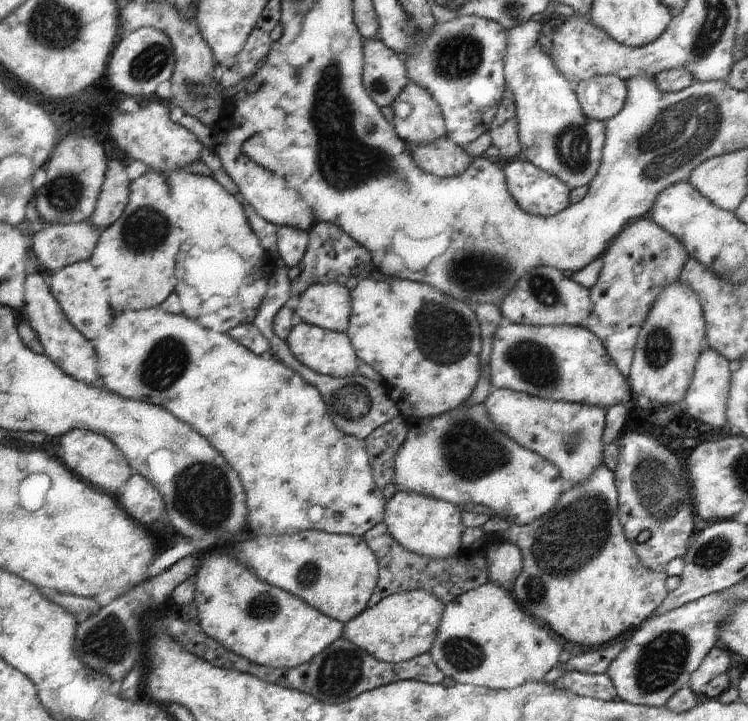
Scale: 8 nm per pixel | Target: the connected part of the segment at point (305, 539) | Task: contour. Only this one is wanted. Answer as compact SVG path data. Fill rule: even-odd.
M306 530L304 532L300 532L298 534L292 535L284 535L278 536L278 534L270 534L270 536L257 535L256 538L251 540L246 540L243 542L238 542L234 544L234 548L236 549L236 553L233 552L232 558L236 558L236 560L240 560L246 568L250 567L250 570L260 578L260 580L266 581L268 584L272 586L277 586L290 594L296 596L296 598L301 598L306 604L309 606L313 606L316 610L319 610L322 614L333 618L334 620L339 620L340 622L346 623L353 618L356 618L358 614L362 614L364 610L368 606L368 601L370 600L370 596L374 593L376 588L378 577L379 577L379 566L376 555L373 553L373 550L370 550L370 547L366 544L364 537L358 535L344 535L344 534L334 534L327 533L320 530Z

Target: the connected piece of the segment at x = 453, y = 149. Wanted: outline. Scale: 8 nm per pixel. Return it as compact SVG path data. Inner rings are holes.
M446 136L432 143L408 144L412 161L421 170L438 177L460 175L474 160Z

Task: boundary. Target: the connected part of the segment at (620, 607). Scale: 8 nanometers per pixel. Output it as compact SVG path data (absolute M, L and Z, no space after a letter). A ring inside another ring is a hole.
M602 462L587 480L578 485L566 486L552 511L531 524L516 525L494 516L484 525L486 532L500 534L520 550L523 568L510 589L519 606L528 615L548 622L563 642L604 646L626 630L636 629L654 616L669 594L665 586L667 574L646 567L626 538L617 516L618 498L614 474Z

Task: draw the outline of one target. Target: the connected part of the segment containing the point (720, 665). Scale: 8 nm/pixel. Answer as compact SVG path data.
M718 644L711 649L711 652L704 658L704 661L698 668L691 674L688 682L688 687L695 693L700 694L703 688L708 684L715 676L724 674L730 668L732 652L728 651Z

